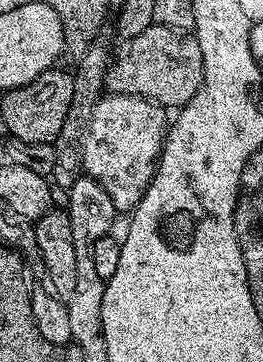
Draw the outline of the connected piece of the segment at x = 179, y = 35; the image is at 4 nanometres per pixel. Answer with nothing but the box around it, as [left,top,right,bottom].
[105,23,203,110]

